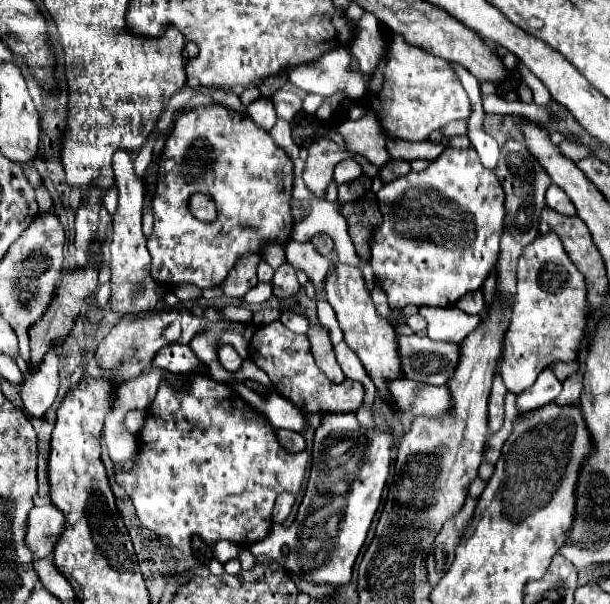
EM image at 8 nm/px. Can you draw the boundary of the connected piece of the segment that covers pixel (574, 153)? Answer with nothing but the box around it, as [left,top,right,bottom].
[560,142,592,162]

